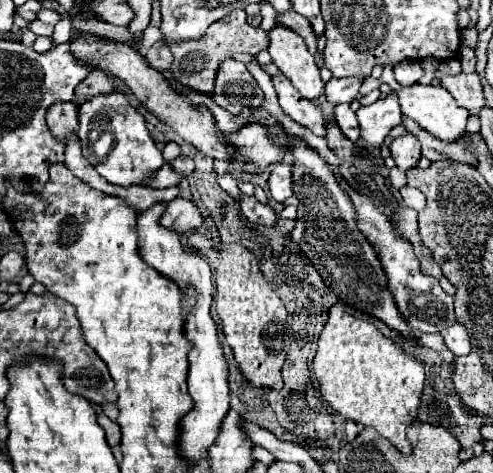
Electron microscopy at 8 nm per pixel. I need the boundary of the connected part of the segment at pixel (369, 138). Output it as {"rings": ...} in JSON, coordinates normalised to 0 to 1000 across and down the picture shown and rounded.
{"rings":[[[799,195],[779,211],[726,228],[722,245],[730,258],[730,292],[722,300],[726,313],[771,313],[791,275],[815,254],[811,220]]]}

